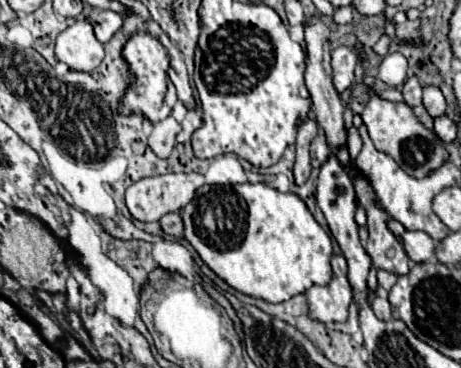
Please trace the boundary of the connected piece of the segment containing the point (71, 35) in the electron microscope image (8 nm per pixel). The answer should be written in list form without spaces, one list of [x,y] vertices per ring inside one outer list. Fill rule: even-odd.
[[[77,20],[57,36],[55,56],[75,72],[91,72],[101,64],[105,52],[93,36],[93,26],[87,20]]]

